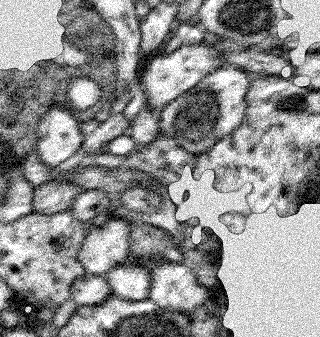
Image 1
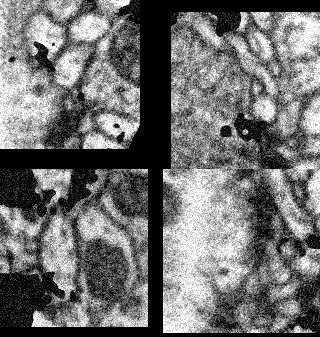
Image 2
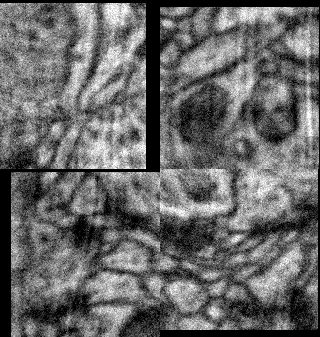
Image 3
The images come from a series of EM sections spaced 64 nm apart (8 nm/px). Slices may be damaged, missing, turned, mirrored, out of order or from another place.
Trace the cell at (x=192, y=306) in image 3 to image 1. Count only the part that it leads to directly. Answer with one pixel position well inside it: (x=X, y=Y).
(x=174, y=286)

